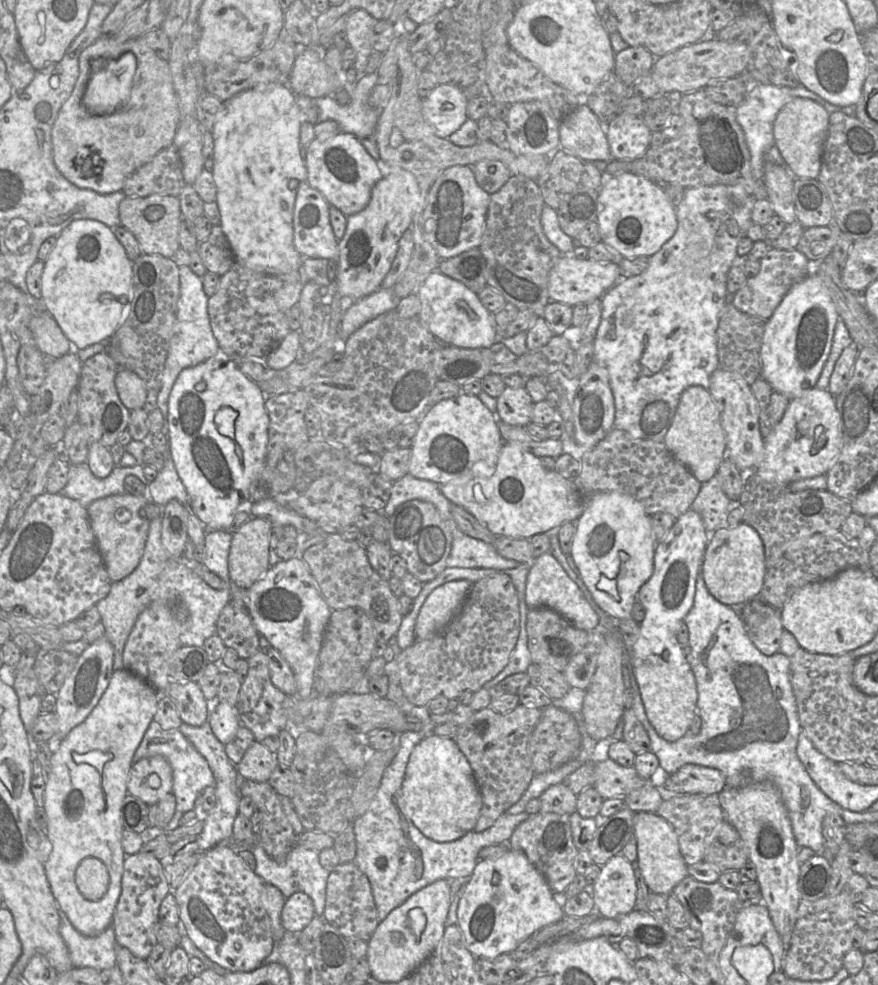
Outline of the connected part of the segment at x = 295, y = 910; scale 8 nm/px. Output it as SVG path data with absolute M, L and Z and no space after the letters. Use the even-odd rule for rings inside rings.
M304 892L286 898L281 918L286 931L300 933L315 916L313 900Z

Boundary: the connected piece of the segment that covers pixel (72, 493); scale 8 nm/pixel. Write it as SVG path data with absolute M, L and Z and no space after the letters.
M88 462L71 465L68 481L60 493L77 500L82 506L88 508L97 499L126 493L124 480L128 475L134 475L142 483L146 483L141 463L137 463L133 467L115 465L106 478L94 476Z

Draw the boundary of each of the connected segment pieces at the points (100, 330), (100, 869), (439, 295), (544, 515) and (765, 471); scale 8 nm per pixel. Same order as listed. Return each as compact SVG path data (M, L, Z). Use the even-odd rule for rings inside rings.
M90 219L71 222L58 236L45 261L42 274L42 307L57 322L74 349L108 342L121 326L120 319L128 298L133 298L132 265L114 232L105 224Z
M94 857L83 859L76 868L75 882L85 899L99 900L106 893L109 885L105 864Z
M439 270L430 273L416 294L421 302L418 315L422 325L439 341L459 348L489 348L498 339L494 316L483 306L478 294Z
M519 442L503 443L496 470L490 477L463 477L440 484L441 493L454 505L470 512L480 523L485 525L497 537L530 539L540 533L547 533L565 522L577 522L585 504L578 494L577 481L572 482L562 477L555 470L545 470L540 458L532 454Z
M814 387L789 401L781 421L764 438L764 459L755 469L766 481L789 484L798 479L826 475L842 449L840 416L828 389Z

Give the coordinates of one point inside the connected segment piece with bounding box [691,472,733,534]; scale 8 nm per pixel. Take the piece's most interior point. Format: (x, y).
(712, 504)

